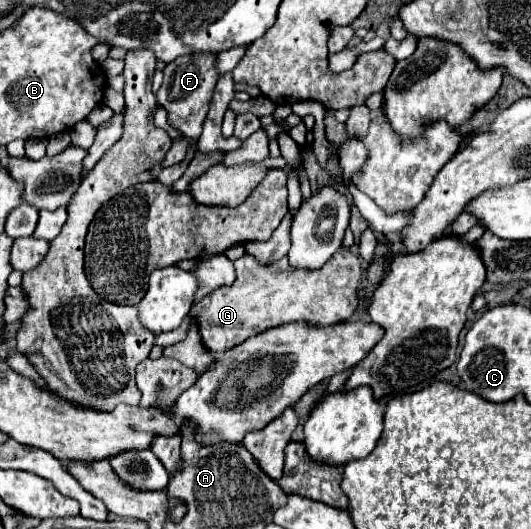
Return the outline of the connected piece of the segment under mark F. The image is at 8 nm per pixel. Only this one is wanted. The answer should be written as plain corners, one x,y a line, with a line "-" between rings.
196,52
196,54
186,54
186,56
180,56
176,60
172,60
166,68
164,68
164,82
160,86
160,90
156,92
156,98
158,98
158,104
168,112
168,124
176,130
180,130
188,142
190,142
190,148
187,156
176,166
170,166
170,168
164,168
154,180
164,184
164,186
172,186
188,168
188,164
192,162
195,156
195,146
200,134
202,134
202,124
204,124
204,118
208,114
208,106
210,106
210,100
212,100
212,92
214,92
214,86
220,78
218,70
216,70
216,58
218,54
216,52

